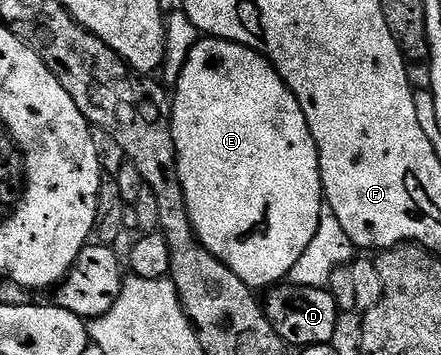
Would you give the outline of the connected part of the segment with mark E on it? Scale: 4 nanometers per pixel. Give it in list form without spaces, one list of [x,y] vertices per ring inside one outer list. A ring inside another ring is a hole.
[[[202,37],[192,49],[192,53],[188,53],[188,61],[173,88],[170,116],[172,117],[172,137],[178,154],[180,185],[188,201],[188,217],[192,221],[194,234],[198,236],[199,243],[204,249],[208,249],[208,253],[224,261],[228,269],[232,269],[232,273],[236,273],[236,277],[240,277],[240,281],[247,283],[251,289],[259,289],[258,287],[270,289],[281,284],[289,276],[296,261],[300,261],[304,249],[308,249],[312,237],[316,237],[316,229],[320,225],[324,206],[316,141],[308,129],[308,121],[304,117],[304,109],[300,109],[300,101],[296,101],[292,89],[288,89],[288,85],[280,77],[278,70],[266,60],[265,55],[227,39]]]

